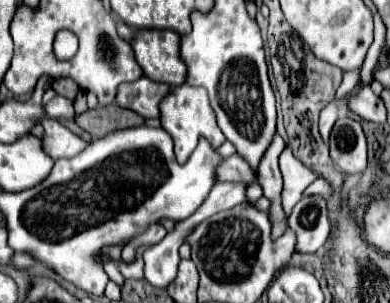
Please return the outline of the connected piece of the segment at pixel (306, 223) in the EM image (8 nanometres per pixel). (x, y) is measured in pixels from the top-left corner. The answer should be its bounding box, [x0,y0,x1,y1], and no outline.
[286,195,330,253]

